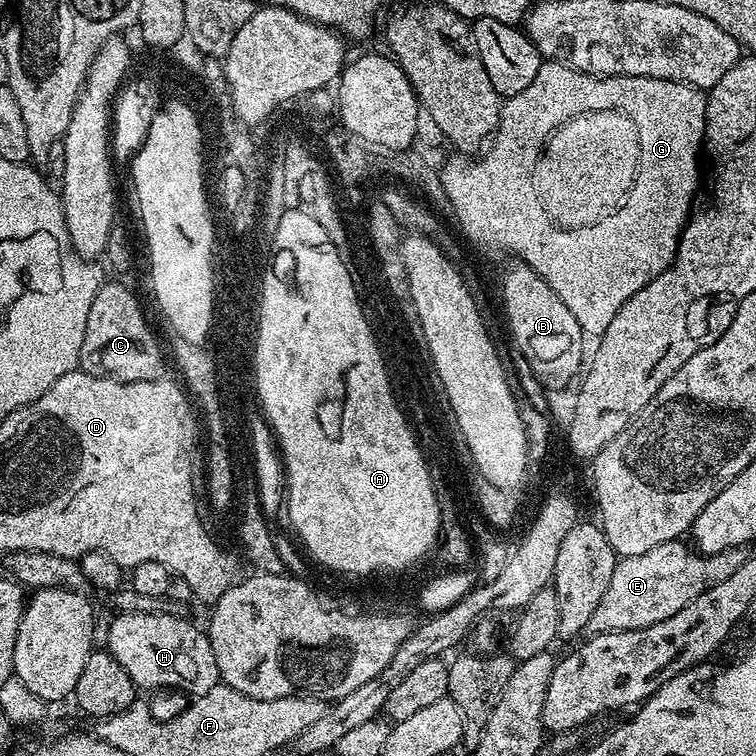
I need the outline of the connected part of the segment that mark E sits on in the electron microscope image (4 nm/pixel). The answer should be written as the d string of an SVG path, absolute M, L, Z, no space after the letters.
M680 538L667 540L654 546L652 550L646 550L646 554L619 557L614 566L614 574L610 574L610 586L606 586L606 594L602 594L602 602L598 602L588 623L587 631L595 634L654 626L654 622L670 618L670 614L676 614L678 610L682 610L682 606L694 602L694 598L698 598L698 594L706 594L706 590L710 590L710 586L718 586L718 582L730 578L730 574L734 574L734 570L738 570L738 566L742 566L742 562L746 562L746 558L750 554L747 547L741 546L715 552L712 556L705 556L695 547L687 548L683 544L684 542Z

